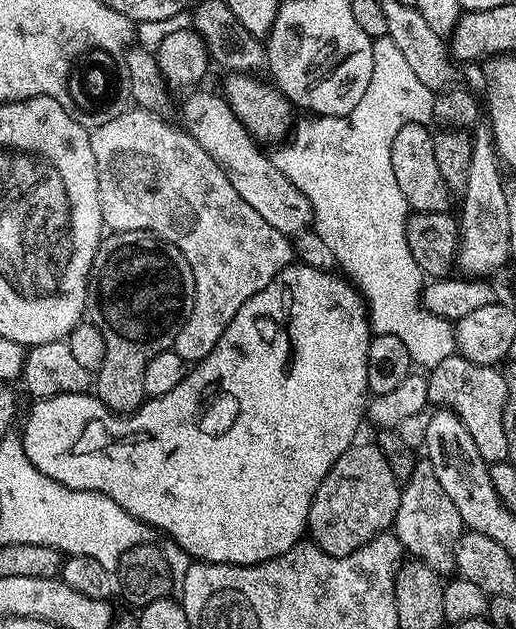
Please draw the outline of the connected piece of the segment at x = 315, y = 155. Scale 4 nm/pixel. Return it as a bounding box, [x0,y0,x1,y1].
[290,35,437,334]

